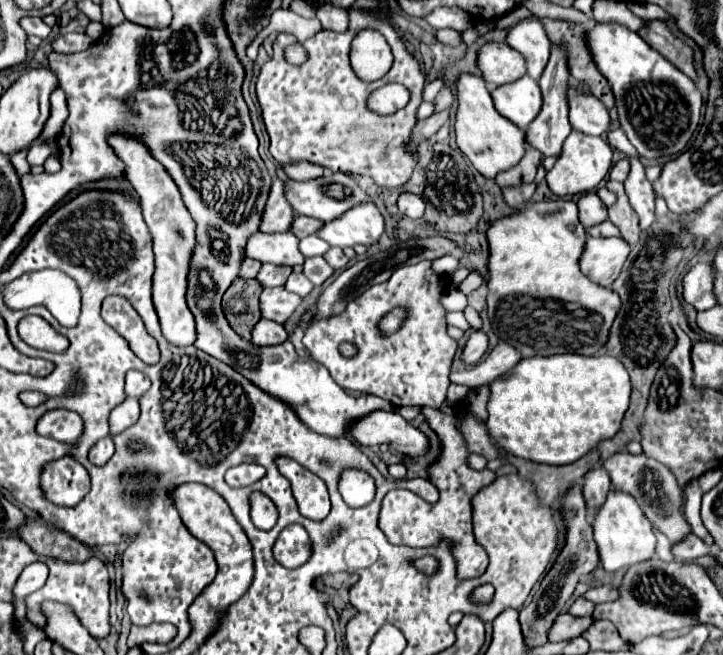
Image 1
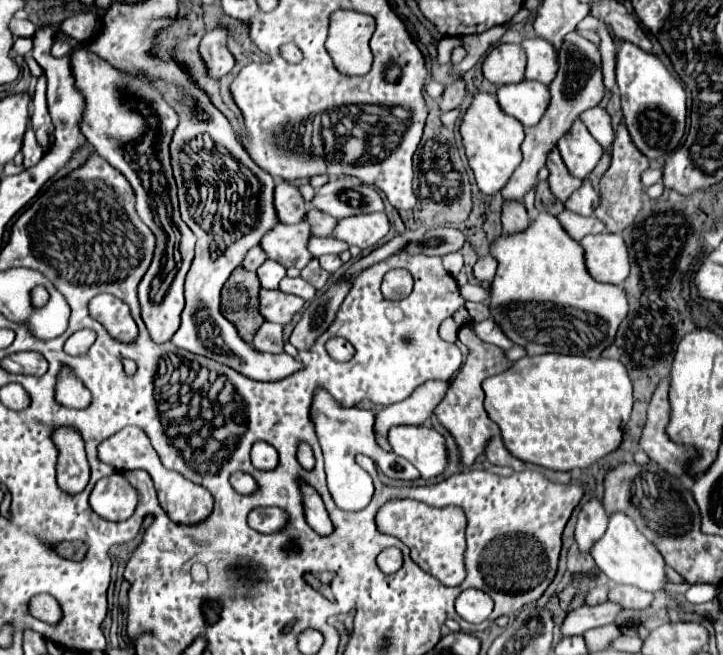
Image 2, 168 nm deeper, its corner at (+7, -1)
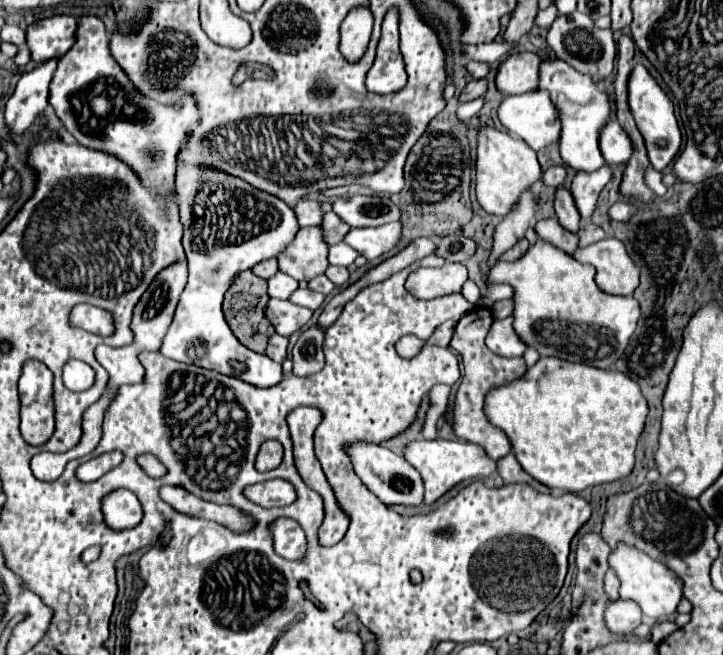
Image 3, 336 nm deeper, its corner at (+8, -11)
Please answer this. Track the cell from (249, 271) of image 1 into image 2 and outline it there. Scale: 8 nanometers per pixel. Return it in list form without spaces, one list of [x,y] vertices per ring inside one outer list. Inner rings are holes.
[[[254,247],[254,249],[250,249],[250,251],[248,251],[246,259],[242,261],[242,267],[244,267],[244,269],[248,269],[248,271],[256,271],[256,269],[266,261],[266,259],[268,259],[268,257],[266,257],[264,249]]]

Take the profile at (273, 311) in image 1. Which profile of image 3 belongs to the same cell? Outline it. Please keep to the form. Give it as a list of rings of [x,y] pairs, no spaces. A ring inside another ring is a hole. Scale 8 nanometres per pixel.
[[[269,299],[267,305],[267,319],[275,327],[275,331],[283,337],[289,337],[293,331],[301,329],[309,319],[313,311],[293,305],[291,301],[281,301],[281,299]]]

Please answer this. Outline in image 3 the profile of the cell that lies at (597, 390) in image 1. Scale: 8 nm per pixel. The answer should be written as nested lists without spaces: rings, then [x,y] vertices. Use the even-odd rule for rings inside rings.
[[[539,359],[531,369],[527,369],[527,373],[521,377],[521,379],[515,379],[507,385],[501,385],[501,387],[491,387],[487,391],[487,397],[485,397],[485,415],[489,419],[489,423],[493,423],[495,427],[499,427],[511,441],[511,451],[513,455],[517,457],[519,465],[531,475],[535,477],[539,483],[551,487],[551,489],[563,489],[563,491],[571,491],[571,493],[579,493],[587,487],[595,487],[595,485],[601,485],[601,483],[611,483],[611,481],[617,481],[617,479],[623,479],[631,473],[633,469],[633,463],[635,463],[635,445],[637,445],[637,439],[643,431],[643,423],[645,423],[645,417],[647,417],[647,401],[645,397],[641,395],[639,391],[639,385],[633,383],[633,379],[629,379],[627,375],[623,375],[621,371],[603,371],[603,369],[595,369],[595,367],[583,367],[583,365],[575,365],[575,363],[567,363],[563,359]]]

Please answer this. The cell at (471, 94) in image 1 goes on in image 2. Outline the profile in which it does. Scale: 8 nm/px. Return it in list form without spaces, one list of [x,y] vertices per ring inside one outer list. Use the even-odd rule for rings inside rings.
[[[478,93],[478,95],[474,95],[474,99],[462,119],[460,133],[462,133],[464,147],[466,147],[468,163],[476,175],[478,189],[484,195],[498,193],[508,183],[510,175],[516,171],[516,167],[522,161],[520,145],[524,141],[524,131],[522,131],[520,121],[516,121],[514,117],[508,117],[492,95]]]

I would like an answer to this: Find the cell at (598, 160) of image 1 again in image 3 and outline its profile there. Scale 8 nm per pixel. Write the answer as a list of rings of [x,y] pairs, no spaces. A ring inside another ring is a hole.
[[[545,57],[539,65],[539,89],[549,91],[551,101],[555,103],[561,119],[561,139],[559,151],[563,163],[573,171],[597,171],[605,165],[605,159],[599,151],[599,129],[609,121],[609,97],[607,93],[591,81],[589,75],[583,75],[563,63],[561,59]]]

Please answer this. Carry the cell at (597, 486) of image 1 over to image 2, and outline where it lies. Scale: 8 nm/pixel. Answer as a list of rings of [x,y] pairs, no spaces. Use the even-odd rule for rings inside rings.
[[[590,499],[588,503],[584,503],[574,531],[578,549],[582,553],[590,553],[592,545],[606,533],[606,527],[608,527],[608,515],[602,503],[598,499]]]

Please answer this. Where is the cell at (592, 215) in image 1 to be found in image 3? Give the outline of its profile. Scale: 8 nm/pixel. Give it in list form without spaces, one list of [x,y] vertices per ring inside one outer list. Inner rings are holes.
[[[607,165],[593,173],[577,173],[575,175],[575,179],[571,183],[571,193],[573,193],[575,205],[577,205],[583,221],[591,219],[595,205],[597,205],[597,197],[609,179],[611,179],[611,169]]]

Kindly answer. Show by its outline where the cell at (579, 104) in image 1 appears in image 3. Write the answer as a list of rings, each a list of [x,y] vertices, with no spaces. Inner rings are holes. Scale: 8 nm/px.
[[[613,119],[609,121],[599,135],[599,147],[607,163],[627,163],[627,159],[633,153],[631,141],[627,133],[621,129],[621,125]]]

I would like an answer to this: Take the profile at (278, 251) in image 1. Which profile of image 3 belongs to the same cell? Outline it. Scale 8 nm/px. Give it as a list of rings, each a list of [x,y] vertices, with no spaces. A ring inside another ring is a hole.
[[[321,227],[299,229],[295,239],[277,255],[277,259],[279,271],[291,275],[297,281],[311,281],[313,277],[325,273],[329,261]]]

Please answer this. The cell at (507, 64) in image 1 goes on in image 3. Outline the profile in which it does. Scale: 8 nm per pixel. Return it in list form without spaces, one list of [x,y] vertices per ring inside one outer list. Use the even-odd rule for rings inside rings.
[[[513,51],[499,65],[495,85],[503,95],[521,95],[537,89],[539,55],[527,51]]]

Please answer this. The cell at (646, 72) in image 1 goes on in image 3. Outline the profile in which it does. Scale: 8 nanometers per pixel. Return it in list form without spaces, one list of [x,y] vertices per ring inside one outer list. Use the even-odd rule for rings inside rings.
[[[641,63],[635,65],[631,71],[631,75],[627,79],[627,91],[629,91],[629,109],[635,117],[637,129],[641,131],[641,135],[645,139],[651,167],[661,171],[675,159],[675,155],[681,147],[681,129],[679,129],[677,117],[675,117],[675,105]]]

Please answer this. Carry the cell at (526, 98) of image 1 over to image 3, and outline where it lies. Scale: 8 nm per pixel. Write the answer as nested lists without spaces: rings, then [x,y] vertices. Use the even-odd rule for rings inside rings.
[[[541,89],[523,93],[523,95],[505,97],[503,103],[499,105],[499,121],[503,123],[503,127],[507,127],[507,131],[511,135],[521,137],[535,151],[543,149],[543,147],[549,147],[551,143],[557,143],[559,131],[561,131],[559,113],[557,113],[553,101],[549,99],[547,91],[541,91]]]

